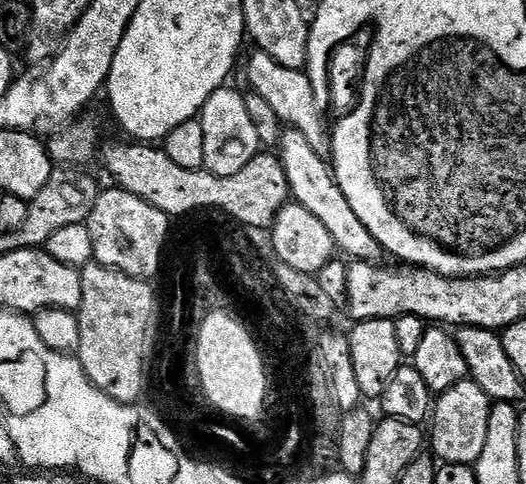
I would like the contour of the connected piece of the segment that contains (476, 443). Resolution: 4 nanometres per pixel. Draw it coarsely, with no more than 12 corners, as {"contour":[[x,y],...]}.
{"contour":[[472,380],[441,391],[428,446],[439,463],[477,464],[490,397]]}

